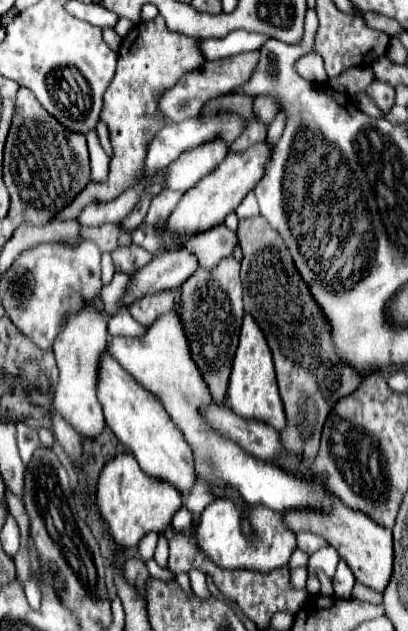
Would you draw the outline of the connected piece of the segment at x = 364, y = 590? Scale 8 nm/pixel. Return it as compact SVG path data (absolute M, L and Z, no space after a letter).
M356 583L354 589L352 589L352 599L358 599L358 601L366 601L366 603L374 603L374 605L380 605L382 603L382 593L362 585L362 583Z

